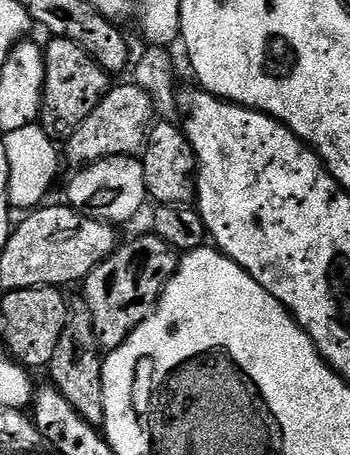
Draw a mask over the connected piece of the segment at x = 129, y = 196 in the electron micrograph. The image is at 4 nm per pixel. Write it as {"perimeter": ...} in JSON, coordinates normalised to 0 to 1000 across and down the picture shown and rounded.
{"perimeter":[[[343,341],[234,365],[223,376],[231,378],[197,402],[191,446],[249,477],[343,495],[386,479],[400,468],[403,453],[420,446],[414,382],[400,347]]]}

